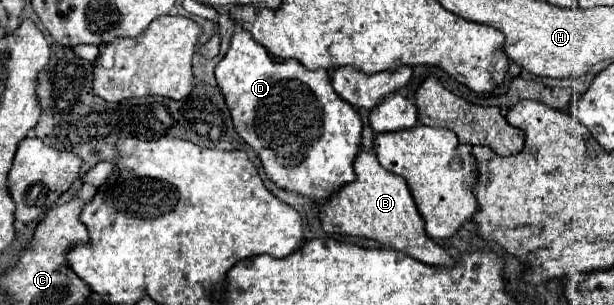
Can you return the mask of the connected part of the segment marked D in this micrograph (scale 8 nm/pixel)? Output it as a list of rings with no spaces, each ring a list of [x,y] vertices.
[[[235,30],[227,54],[215,66],[215,78],[225,94],[237,134],[257,152],[269,180],[277,186],[305,194],[315,202],[323,202],[337,190],[337,186],[341,188],[355,180],[353,160],[361,142],[361,118],[349,102],[343,102],[335,94],[327,70],[319,68],[311,72],[295,60],[277,64],[269,52],[251,38],[251,34]]]

